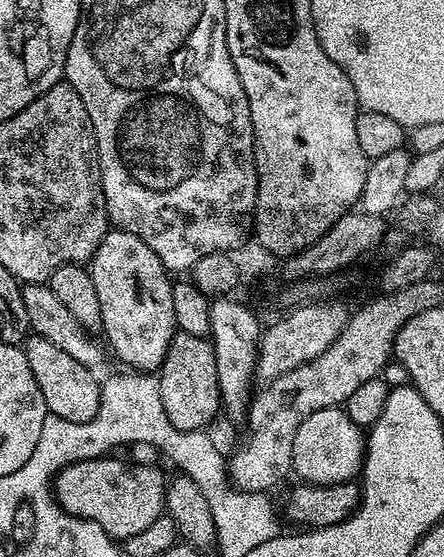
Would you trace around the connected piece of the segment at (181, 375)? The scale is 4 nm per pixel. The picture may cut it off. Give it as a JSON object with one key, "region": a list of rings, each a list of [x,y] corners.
{"region":[[[176,330],[169,349],[163,358],[163,365],[157,372],[159,381],[159,392],[161,393],[161,405],[165,405],[165,413],[169,421],[182,431],[201,431],[215,419],[215,414],[221,411],[221,400],[219,398],[219,386],[217,385],[217,357],[211,344],[210,338],[202,339],[195,337],[193,333],[185,333]]]}

